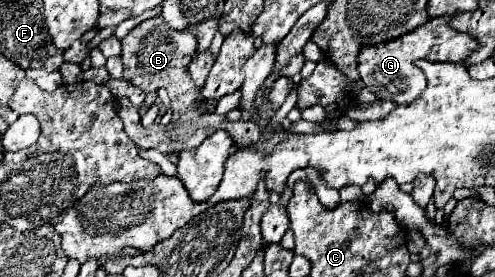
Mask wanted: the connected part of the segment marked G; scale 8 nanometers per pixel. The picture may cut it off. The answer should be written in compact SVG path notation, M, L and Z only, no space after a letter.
M449 16L429 18L427 24L413 32L407 32L387 44L377 44L375 48L363 48L359 54L359 74L365 86L375 92L381 100L391 100L395 104L411 104L425 90L425 74L415 66L415 60L425 58L431 62L463 62L479 46L479 40L457 32L451 28Z

